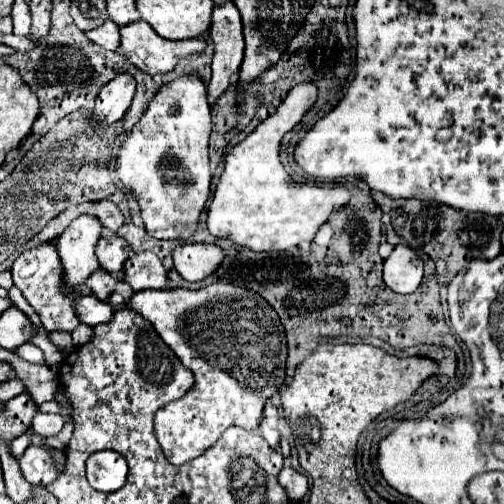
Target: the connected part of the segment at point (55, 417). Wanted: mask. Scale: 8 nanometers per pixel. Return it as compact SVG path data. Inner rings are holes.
M38 412L32 420L32 430L42 436L42 438L48 438L48 436L54 436L62 430L64 426L64 418L60 414L44 414L44 412Z

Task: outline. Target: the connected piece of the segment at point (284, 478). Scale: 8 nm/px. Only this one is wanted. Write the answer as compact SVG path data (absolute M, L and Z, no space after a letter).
M284 466L284 468L282 468L282 472L280 472L280 476L278 476L278 482L286 488L288 498L290 498L292 502L304 498L304 494L308 492L308 480L306 480L306 476L300 474L300 472L296 472L296 470L290 468L290 466Z

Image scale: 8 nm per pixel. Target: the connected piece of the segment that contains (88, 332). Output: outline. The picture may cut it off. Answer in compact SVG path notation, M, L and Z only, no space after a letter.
M80 324L80 326L78 326L74 332L72 332L72 340L74 340L74 346L86 344L90 338L92 338L92 328L90 328L90 326L84 326L84 324Z

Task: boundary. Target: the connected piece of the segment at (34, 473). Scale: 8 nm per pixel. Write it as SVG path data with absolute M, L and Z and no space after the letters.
M32 444L26 448L26 452L22 454L22 458L18 462L20 462L20 470L22 470L24 478L30 484L48 486L60 476L58 462L52 456L52 452L54 452L54 448L50 448L48 444L44 444L44 446Z

